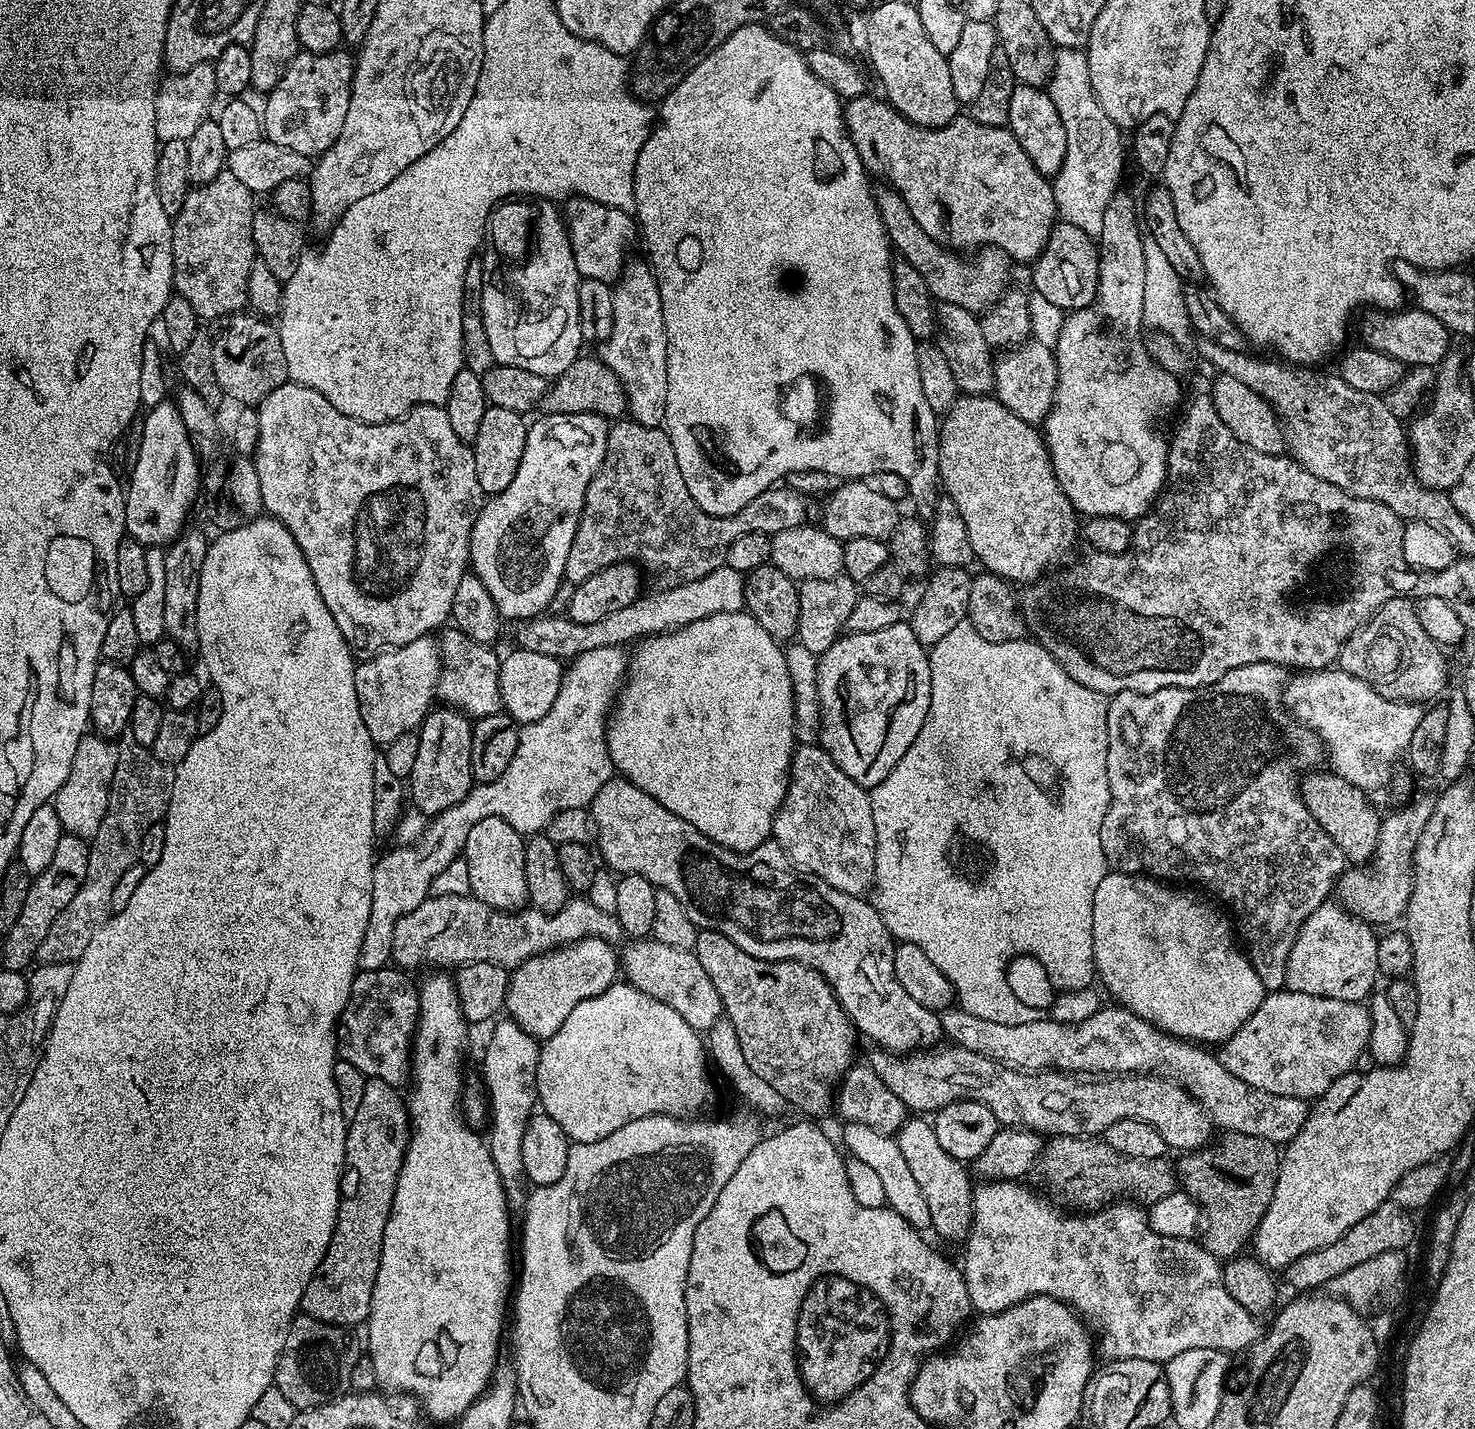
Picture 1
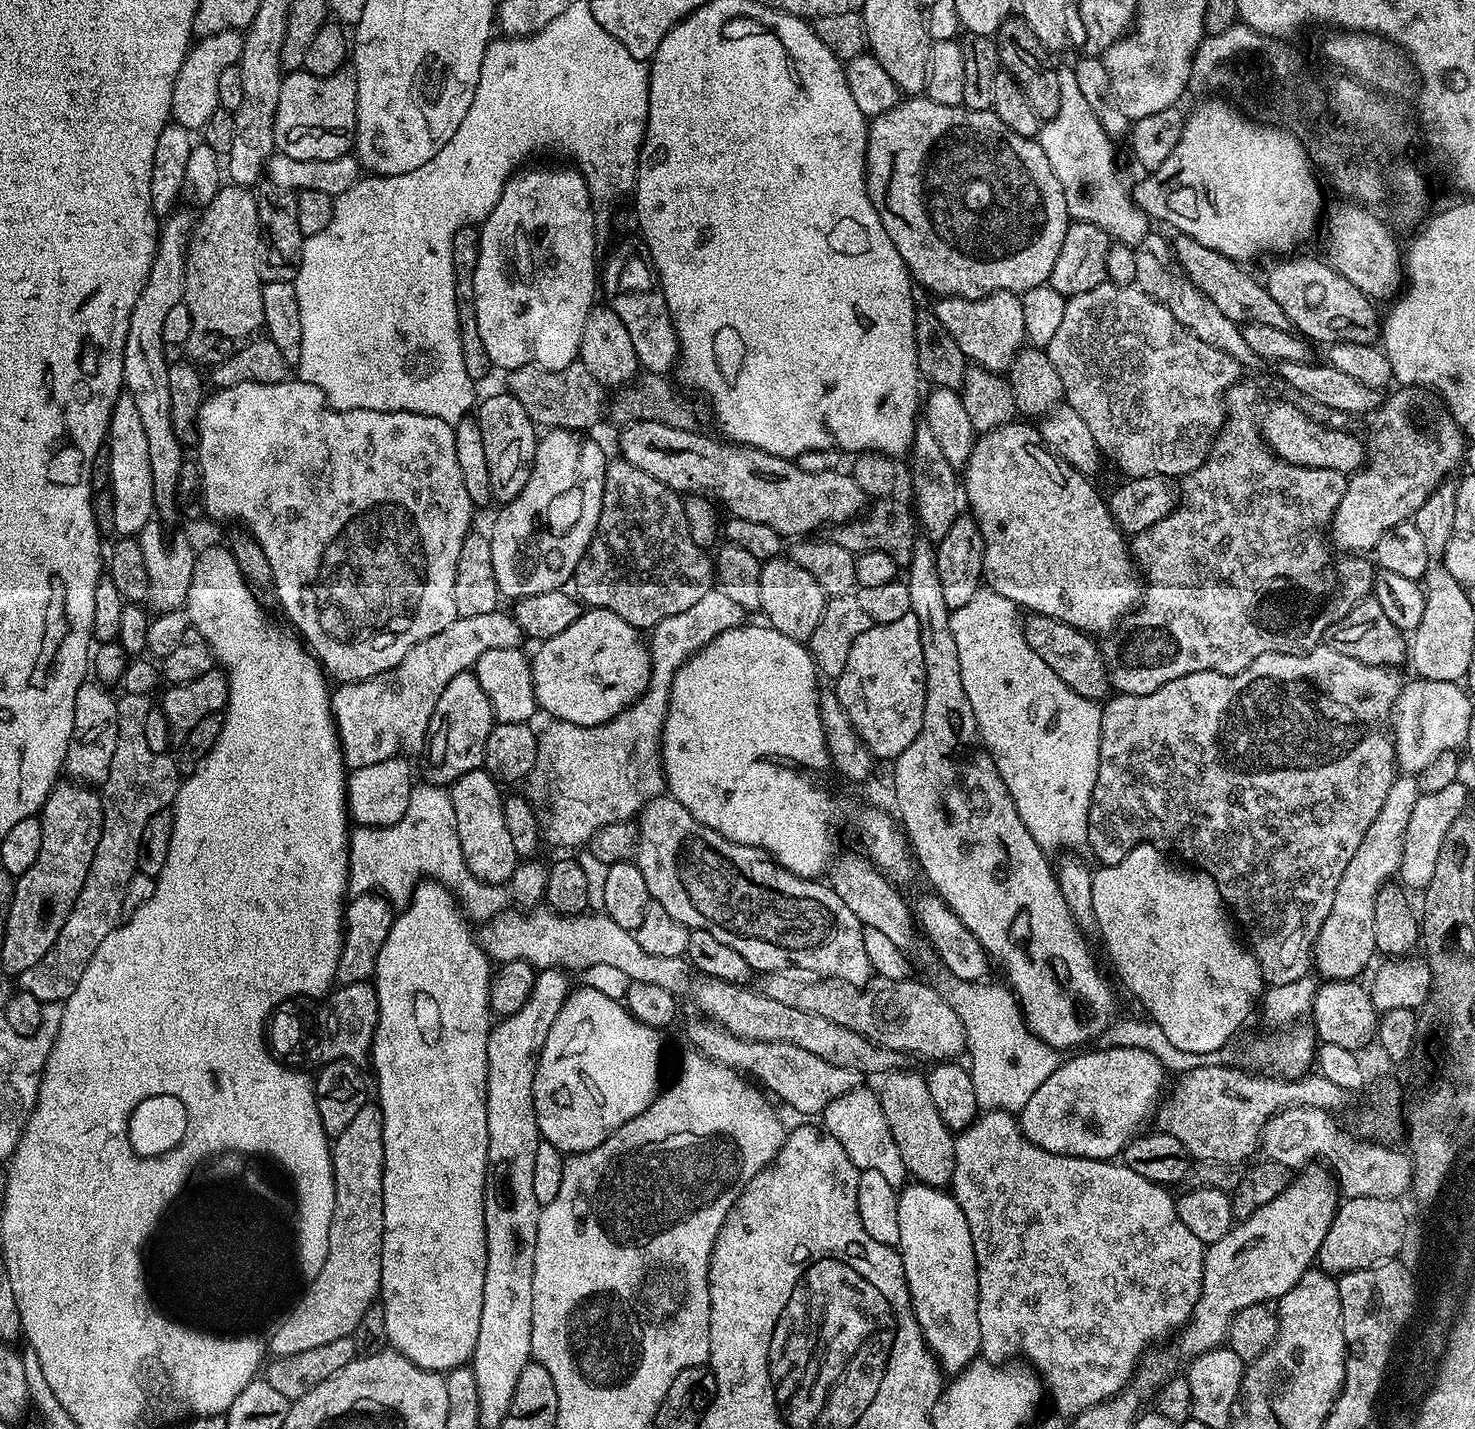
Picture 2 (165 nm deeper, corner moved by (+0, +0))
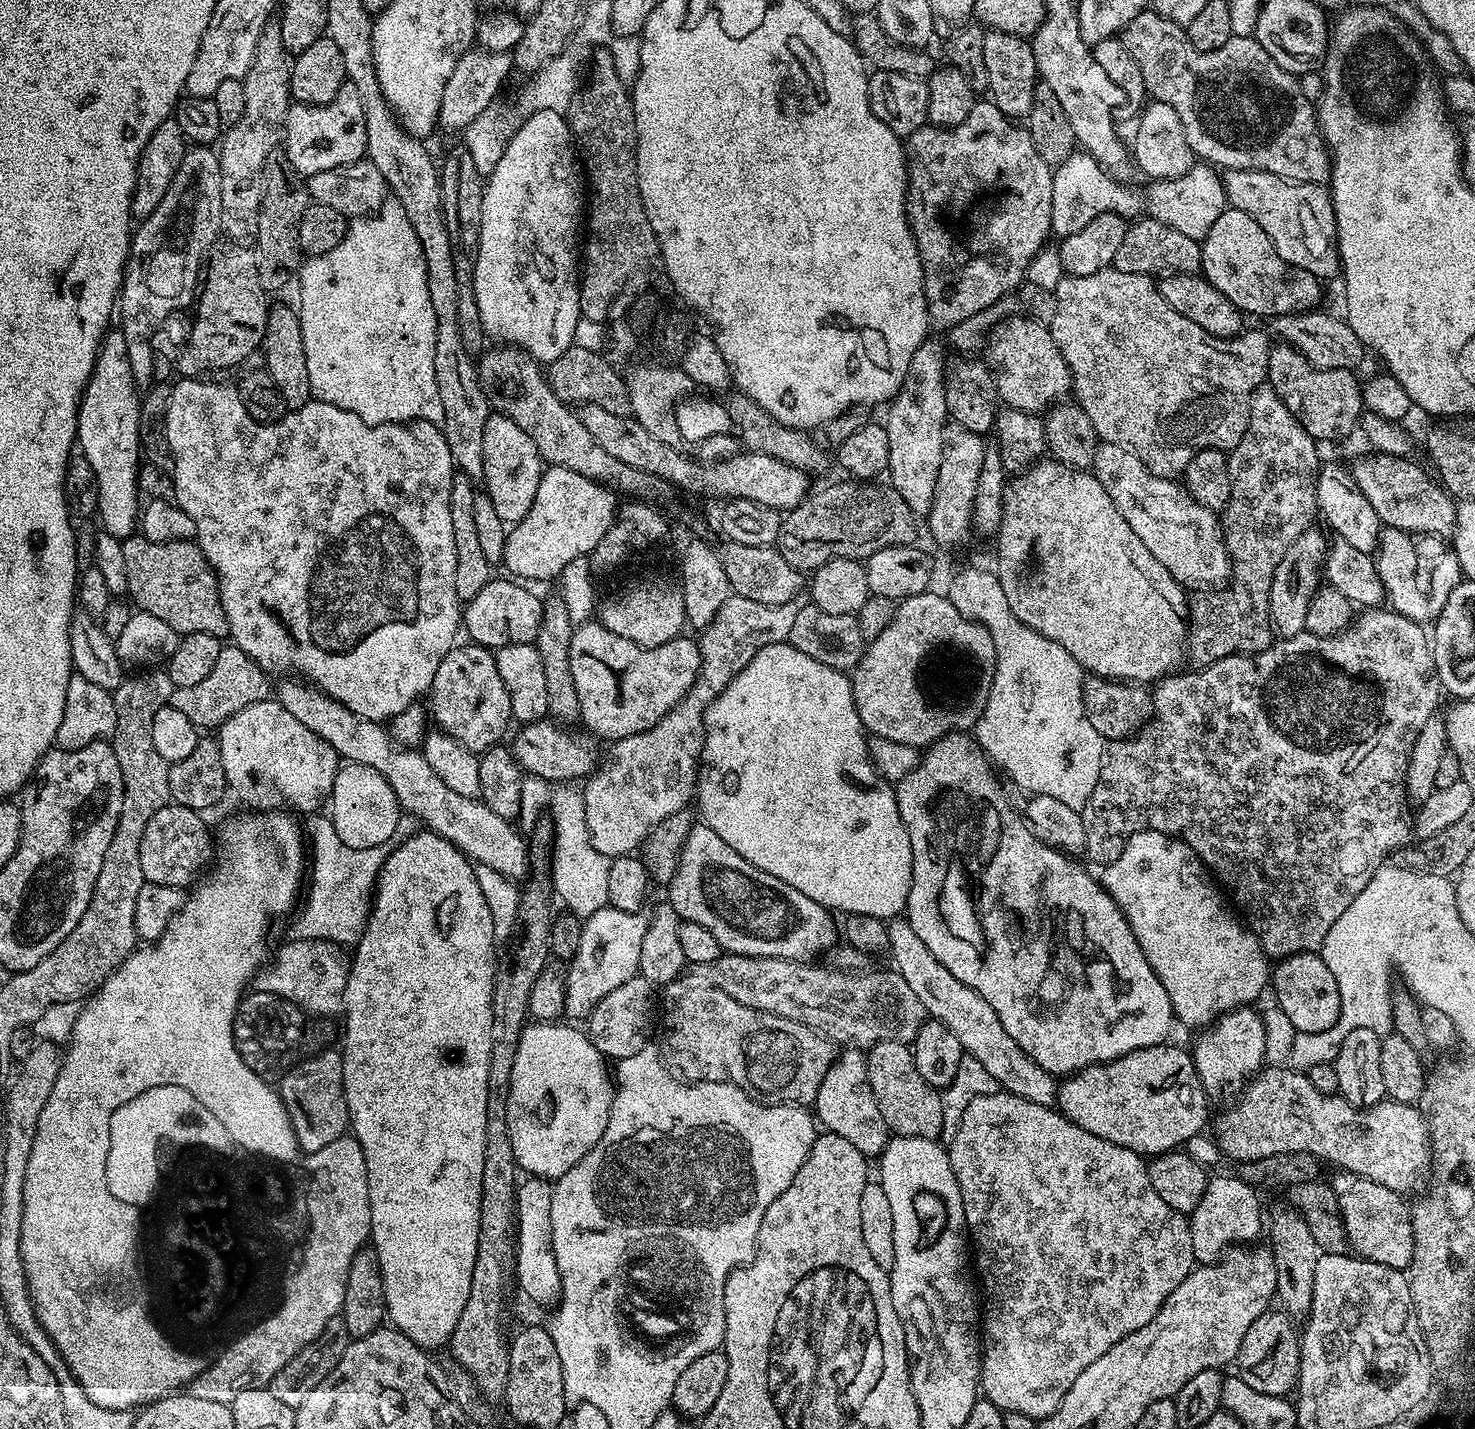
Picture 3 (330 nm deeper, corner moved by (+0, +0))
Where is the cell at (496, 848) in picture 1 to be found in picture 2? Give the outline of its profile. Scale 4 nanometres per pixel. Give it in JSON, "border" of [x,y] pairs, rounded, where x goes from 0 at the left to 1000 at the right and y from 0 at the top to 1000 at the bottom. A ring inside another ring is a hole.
{"border":[[[325,537],[308,546],[305,549],[305,556],[316,606],[327,618],[344,619],[350,608],[351,600],[346,580],[343,579],[340,549],[333,542]]]}

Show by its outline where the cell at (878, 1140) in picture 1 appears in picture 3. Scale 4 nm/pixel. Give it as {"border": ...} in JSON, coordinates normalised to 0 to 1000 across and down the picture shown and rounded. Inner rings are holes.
{"border":[[[573,733],[567,738],[563,749],[560,749],[560,754],[557,754],[557,760],[555,760],[552,770],[552,781],[561,791],[577,799],[586,810],[596,810],[599,805],[603,793],[598,782],[598,777],[595,777],[595,771],[593,771],[593,763],[590,763],[588,754],[588,743],[584,734]]]}

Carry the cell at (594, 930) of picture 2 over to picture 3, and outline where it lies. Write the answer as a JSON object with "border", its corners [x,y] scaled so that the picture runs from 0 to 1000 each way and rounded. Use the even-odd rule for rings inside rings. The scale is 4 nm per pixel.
{"border":[[[489,668],[484,673],[477,675],[476,686],[477,688],[483,689],[487,693],[495,696],[495,698],[498,698],[498,701],[503,701],[503,704],[508,704],[515,708],[527,710],[530,712],[544,715],[569,732],[588,735],[599,728],[612,729],[614,731],[618,731],[620,728],[622,721],[626,717],[628,709],[625,701],[622,701],[620,693],[617,693],[614,684],[612,684],[609,680],[586,679],[585,682],[578,682],[575,679],[565,679],[563,677],[553,677],[552,675],[553,674],[542,672],[528,672],[524,669]]]}

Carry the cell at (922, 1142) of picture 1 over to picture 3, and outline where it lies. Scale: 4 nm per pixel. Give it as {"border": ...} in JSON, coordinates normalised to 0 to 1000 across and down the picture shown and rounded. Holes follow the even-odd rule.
{"border":[[[595,729],[592,733],[588,734],[588,754],[590,754],[590,763],[593,763],[593,771],[595,771],[595,777],[598,777],[598,782],[601,785],[603,793],[608,795],[616,795],[617,796],[628,796],[635,798],[639,791],[638,765],[631,761],[628,754],[622,752],[620,746],[620,740],[616,731],[612,729]]]}

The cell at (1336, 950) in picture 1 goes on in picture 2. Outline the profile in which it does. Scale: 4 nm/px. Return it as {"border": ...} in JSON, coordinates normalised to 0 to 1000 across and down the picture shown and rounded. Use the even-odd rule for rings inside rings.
{"border":[[[947,542],[942,553],[940,553],[940,561],[937,561],[934,572],[929,575],[929,581],[926,581],[918,600],[915,600],[913,609],[910,609],[910,614],[907,614],[907,620],[904,623],[904,634],[902,634],[899,645],[896,645],[895,656],[892,657],[891,664],[892,679],[895,679],[898,686],[919,686],[924,682],[930,669],[934,668],[932,631],[936,621],[948,611],[956,570],[959,570],[959,564],[963,556],[959,542]]]}

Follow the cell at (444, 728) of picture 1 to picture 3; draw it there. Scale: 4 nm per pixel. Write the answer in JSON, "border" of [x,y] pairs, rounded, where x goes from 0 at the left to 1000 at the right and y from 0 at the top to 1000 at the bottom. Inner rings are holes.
{"border":[[[312,449],[304,455],[302,460],[300,460],[300,466],[297,466],[297,472],[294,472],[292,489],[293,489],[292,501],[298,506],[296,507],[298,512],[302,512],[305,516],[308,516],[313,522],[323,528],[340,520],[342,517],[342,512],[344,511],[344,507],[348,506],[346,486],[343,483],[343,477],[340,477],[340,472],[338,472],[334,454],[327,453],[326,451]]]}

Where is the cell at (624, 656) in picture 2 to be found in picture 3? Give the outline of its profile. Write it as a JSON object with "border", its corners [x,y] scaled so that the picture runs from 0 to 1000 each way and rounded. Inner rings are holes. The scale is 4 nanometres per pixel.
{"border":[[[396,435],[390,440],[386,446],[386,472],[389,474],[389,483],[392,483],[392,494],[395,509],[407,519],[417,519],[427,514],[435,514],[447,504],[471,480],[475,471],[475,451],[466,444],[458,445],[445,453],[436,453],[422,444],[411,441],[406,435]]]}

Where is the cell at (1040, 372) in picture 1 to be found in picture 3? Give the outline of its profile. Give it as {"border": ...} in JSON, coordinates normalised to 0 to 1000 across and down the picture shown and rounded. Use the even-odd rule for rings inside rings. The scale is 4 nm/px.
{"border":[[[748,309],[744,310],[743,320],[739,330],[741,333],[744,334],[744,337],[747,337],[747,343],[750,343],[750,346],[753,346],[755,354],[758,354],[758,360],[761,360],[761,362],[763,362],[763,365],[766,365],[766,371],[769,371],[769,374],[772,374],[772,376],[774,376],[777,385],[780,385],[780,388],[782,388],[782,390],[785,390],[785,393],[788,393],[788,396],[790,396],[794,403],[799,407],[801,411],[805,413],[822,411],[818,413],[820,414],[825,412],[823,411],[824,410],[833,408],[835,402],[835,392],[833,389],[833,383],[830,379],[828,362],[812,352],[806,346],[802,338],[791,333],[782,332],[776,325],[774,321],[772,321],[772,318],[757,311]]]}

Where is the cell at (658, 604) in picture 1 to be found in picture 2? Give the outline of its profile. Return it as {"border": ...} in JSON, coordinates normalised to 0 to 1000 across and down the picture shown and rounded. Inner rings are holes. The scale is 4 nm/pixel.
{"border":[[[344,428],[323,430],[321,432],[310,431],[302,441],[283,449],[270,466],[242,479],[231,478],[224,488],[234,535],[237,538],[254,536],[254,533],[262,533],[262,530],[274,529],[284,523],[285,526],[290,517],[294,494],[297,494],[297,488],[300,488],[305,474],[322,468],[329,455],[351,453],[356,448],[355,441]]]}

